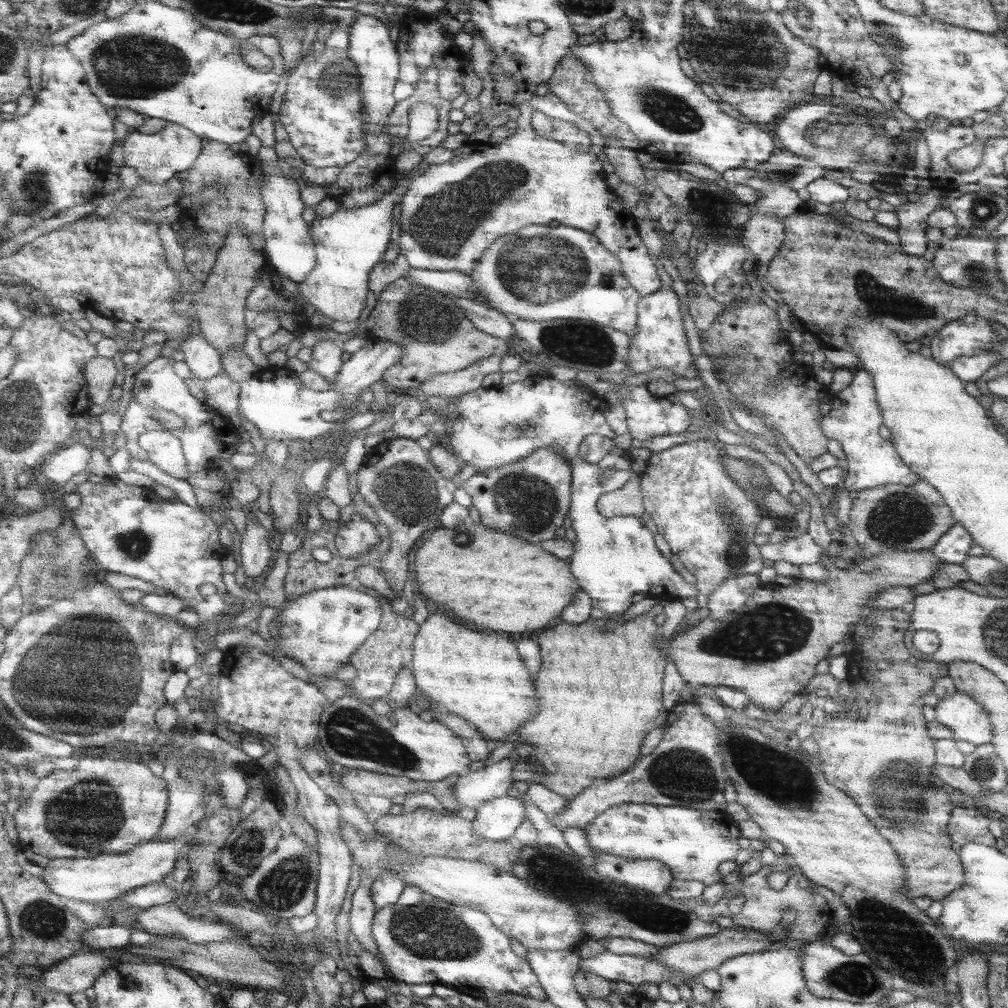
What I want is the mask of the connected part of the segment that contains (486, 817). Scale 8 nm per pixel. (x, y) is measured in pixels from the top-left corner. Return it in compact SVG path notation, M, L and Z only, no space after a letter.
M509 796L489 800L479 810L473 822L473 832L481 840L491 842L509 842L515 834L515 828L521 826L525 816L525 806Z

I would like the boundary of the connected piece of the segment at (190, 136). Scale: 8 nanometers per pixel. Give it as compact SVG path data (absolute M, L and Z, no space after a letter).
M169 122L169 126L163 128L159 134L143 134L139 130L133 130L127 134L123 142L125 142L123 148L125 164L127 164L125 168L135 168L141 174L141 178L157 184L171 182L177 174L191 170L205 148L205 140L201 136L175 122Z

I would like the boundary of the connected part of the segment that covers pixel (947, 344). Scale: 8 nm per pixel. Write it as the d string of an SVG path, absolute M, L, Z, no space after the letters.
M965 314L963 318L951 320L931 334L931 360L947 366L959 356L981 354L995 340L997 334L985 318Z

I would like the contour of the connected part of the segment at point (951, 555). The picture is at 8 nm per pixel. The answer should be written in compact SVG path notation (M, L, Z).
M953 524L937 542L933 548L929 548L927 552L931 556L935 556L941 564L963 564L967 560L967 552L969 552L969 546L973 542L969 540L967 532L961 530L961 526Z

